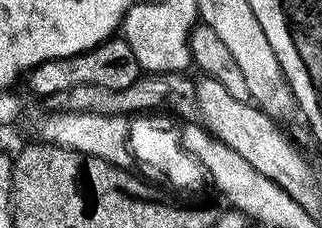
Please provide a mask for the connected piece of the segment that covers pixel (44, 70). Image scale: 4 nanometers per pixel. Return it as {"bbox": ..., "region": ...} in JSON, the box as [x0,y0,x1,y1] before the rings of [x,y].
{"bbox":[27,35,143,99],"region":[[[114,35],[109,40],[88,49],[85,53],[76,53],[70,57],[60,57],[44,61],[28,74],[27,81],[41,99],[48,99],[59,91],[71,91],[71,87],[107,87],[108,89],[132,90],[133,84],[140,82],[143,70],[135,51],[125,42],[124,36]]]}

